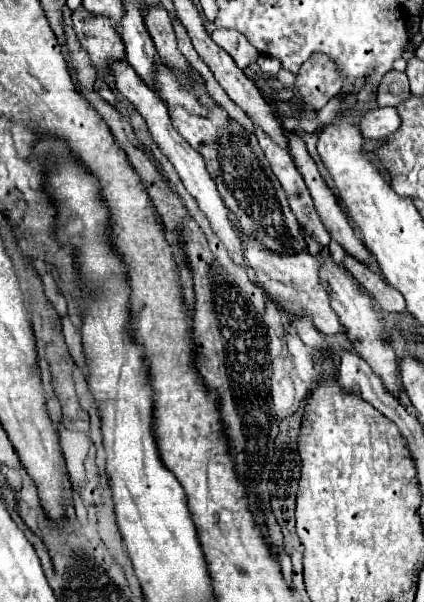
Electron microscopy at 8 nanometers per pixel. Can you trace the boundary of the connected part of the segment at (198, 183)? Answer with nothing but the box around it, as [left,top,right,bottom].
[110,59,264,291]

